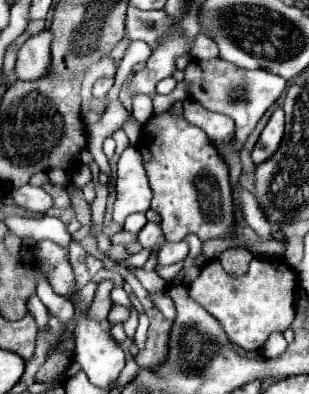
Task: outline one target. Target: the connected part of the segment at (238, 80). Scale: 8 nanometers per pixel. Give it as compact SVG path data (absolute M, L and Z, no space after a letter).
M217 58L213 62L191 60L189 66L185 68L185 82L189 82L189 92L191 92L193 100L197 100L199 104L203 104L205 108L209 108L213 112L227 114L235 120L235 126L237 126L235 148L239 148L247 140L247 136L251 134L251 130L255 128L259 118L281 96L281 92L287 86L287 80L277 74L263 72L263 70L243 70L221 58Z

